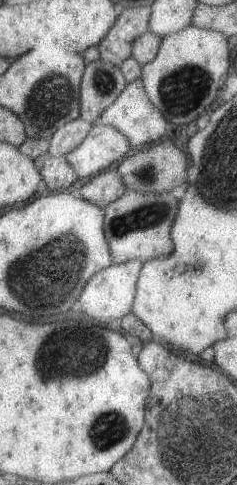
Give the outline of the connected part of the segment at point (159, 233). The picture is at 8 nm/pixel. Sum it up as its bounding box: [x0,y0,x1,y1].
[106,190,179,264]

